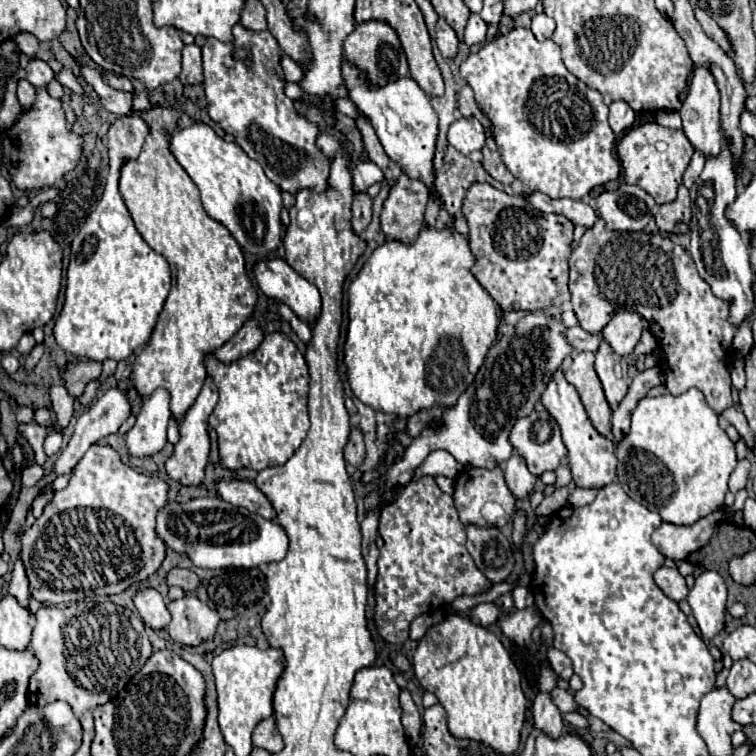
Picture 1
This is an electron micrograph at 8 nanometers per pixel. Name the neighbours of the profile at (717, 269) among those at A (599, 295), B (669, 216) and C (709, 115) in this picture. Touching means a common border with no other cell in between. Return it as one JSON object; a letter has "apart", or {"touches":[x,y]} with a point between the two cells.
{"A":{"touches":[711,289]},"B":{"touches":[690,208]},"C":{"touches":[719,148]}}

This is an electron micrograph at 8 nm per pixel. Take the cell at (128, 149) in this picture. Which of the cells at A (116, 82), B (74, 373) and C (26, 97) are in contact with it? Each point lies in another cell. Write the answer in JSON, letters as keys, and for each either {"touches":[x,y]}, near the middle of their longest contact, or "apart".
{"A":"apart","B":{"touches":[94,360]},"C":"apart"}

